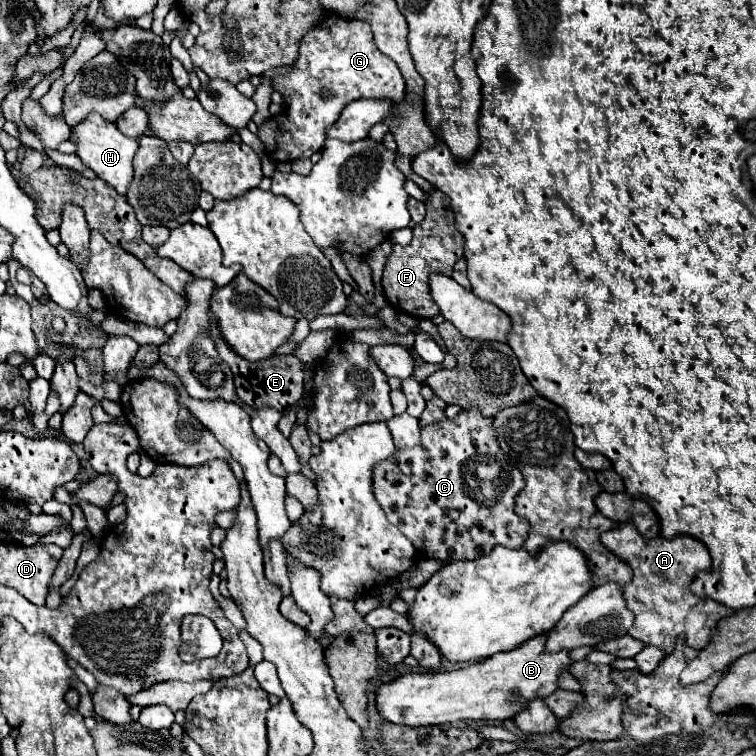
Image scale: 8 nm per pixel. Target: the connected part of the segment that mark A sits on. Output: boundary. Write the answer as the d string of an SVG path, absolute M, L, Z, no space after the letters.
M624 521L616 529L602 533L600 539L612 553L616 553L632 567L632 579L630 585L626 585L624 595L628 609L632 609L636 615L634 625L628 629L634 639L670 653L676 639L684 633L690 647L702 649L714 637L718 621L734 613L728 607L710 605L690 591L690 583L694 581L696 573L712 569L708 549L698 539L690 535L666 539L660 535L658 539L654 537L646 541L646 537L642 537L638 529L630 525L630 521Z

